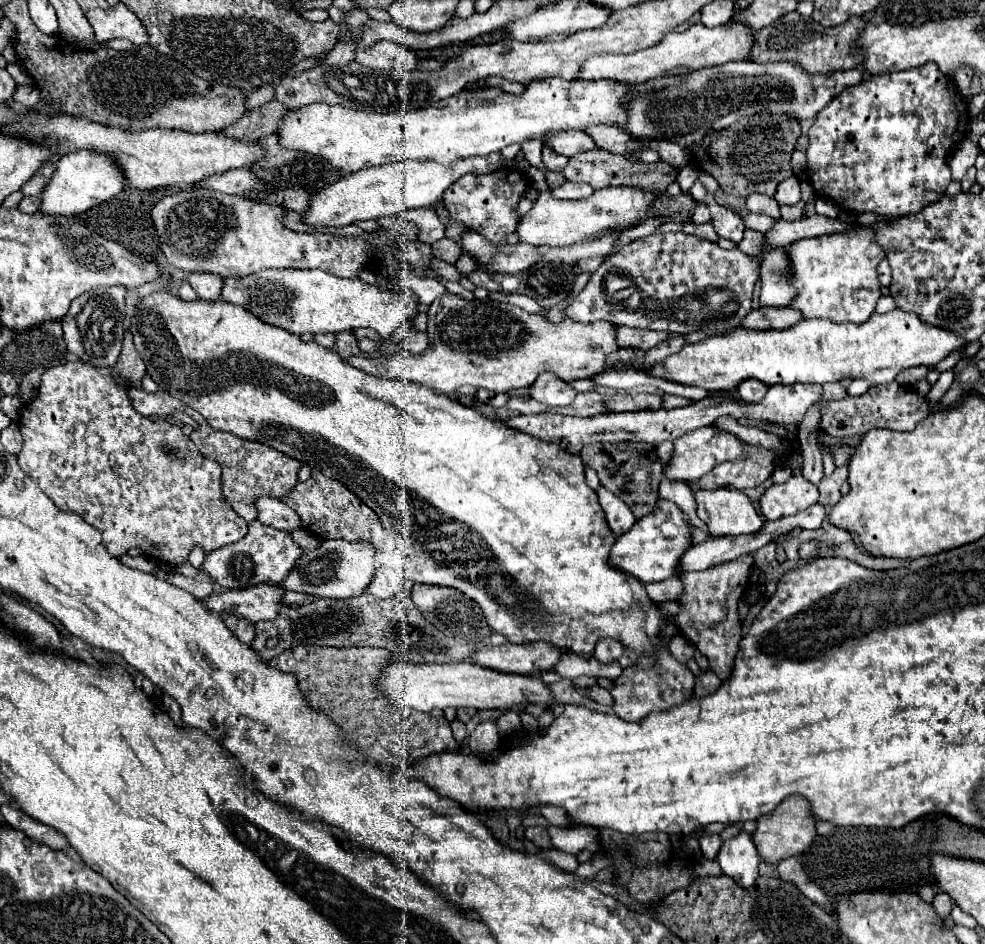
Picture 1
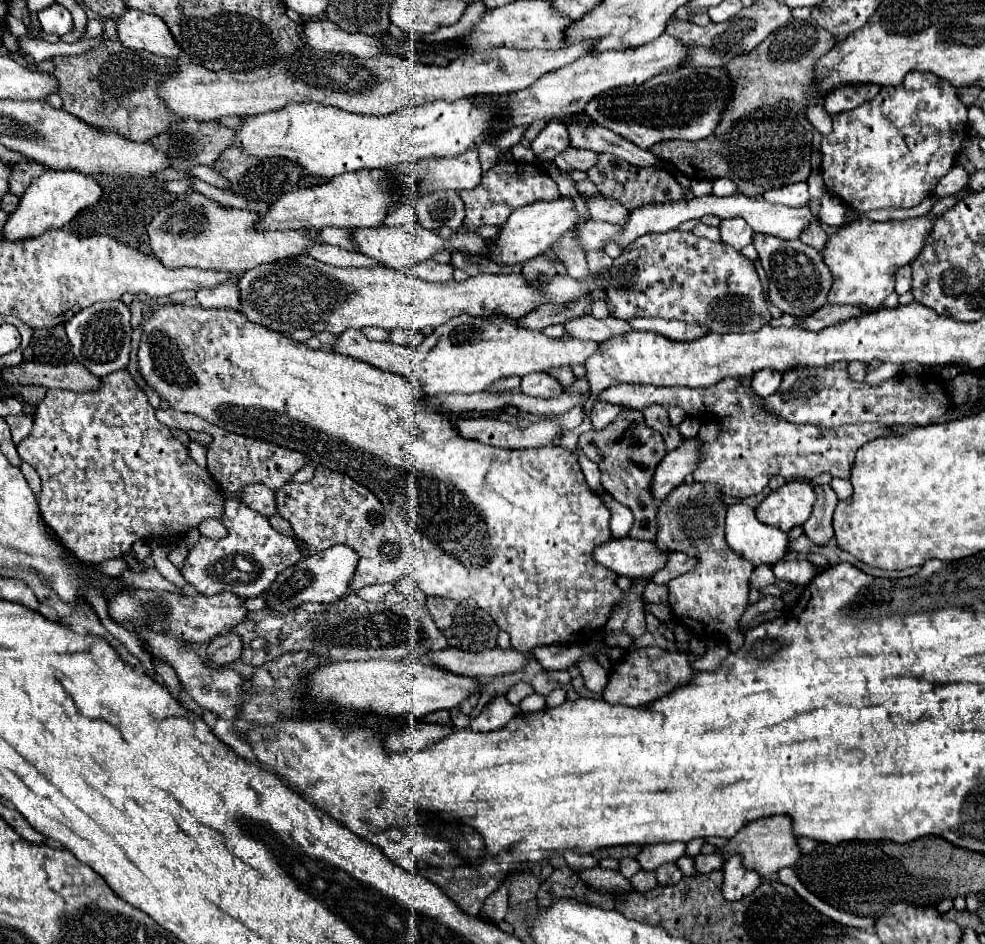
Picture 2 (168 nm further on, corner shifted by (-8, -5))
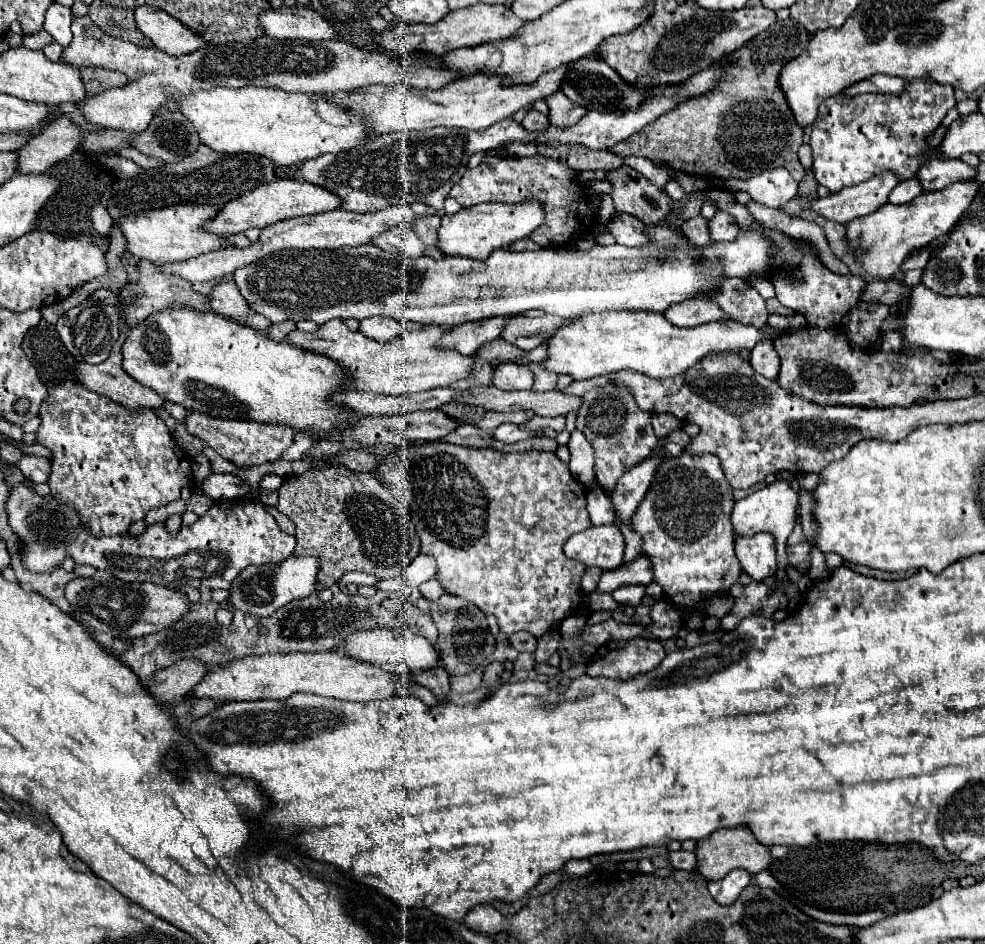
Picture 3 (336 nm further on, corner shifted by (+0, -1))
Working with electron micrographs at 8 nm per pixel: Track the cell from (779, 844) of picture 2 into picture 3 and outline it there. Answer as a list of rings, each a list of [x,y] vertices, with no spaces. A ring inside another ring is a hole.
[[[736,827],[736,829],[720,829],[716,833],[712,833],[706,839],[700,839],[696,845],[696,873],[706,879],[706,881],[716,881],[716,879],[724,879],[732,869],[746,869],[750,875],[756,875],[758,871],[766,869],[770,865],[772,857],[768,847],[760,845],[752,833],[748,833],[748,829],[744,827]]]

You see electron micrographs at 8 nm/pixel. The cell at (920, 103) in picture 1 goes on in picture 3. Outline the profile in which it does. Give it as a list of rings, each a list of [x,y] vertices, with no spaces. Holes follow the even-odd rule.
[[[908,81],[908,93],[904,97],[880,97],[872,93],[862,93],[856,97],[842,95],[824,101],[818,109],[818,117],[812,123],[810,147],[814,153],[814,175],[820,185],[828,187],[830,193],[838,193],[844,187],[858,185],[876,173],[888,169],[910,179],[918,173],[920,161],[918,155],[926,151],[926,137],[942,123],[948,109],[956,105],[954,89],[950,85],[932,85],[932,81]]]

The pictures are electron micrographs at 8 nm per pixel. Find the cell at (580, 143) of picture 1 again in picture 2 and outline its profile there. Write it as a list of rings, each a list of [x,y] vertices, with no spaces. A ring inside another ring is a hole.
[[[552,119],[540,135],[532,141],[532,151],[538,159],[552,161],[556,155],[560,155],[566,147],[570,147],[570,135],[568,127],[560,119]]]

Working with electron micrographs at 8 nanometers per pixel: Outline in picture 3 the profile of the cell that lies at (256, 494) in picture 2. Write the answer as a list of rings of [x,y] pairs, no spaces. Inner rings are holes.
[[[210,473],[202,481],[202,491],[214,499],[234,499],[234,497],[246,497],[250,493],[250,487],[242,485],[236,475],[222,475],[222,473]]]

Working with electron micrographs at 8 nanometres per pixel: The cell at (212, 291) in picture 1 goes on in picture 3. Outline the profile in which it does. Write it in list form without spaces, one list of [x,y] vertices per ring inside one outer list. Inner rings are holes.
[[[234,281],[216,285],[214,291],[210,293],[210,305],[212,305],[214,313],[228,317],[232,321],[242,321],[250,313],[248,301],[244,297],[240,297],[240,291]]]

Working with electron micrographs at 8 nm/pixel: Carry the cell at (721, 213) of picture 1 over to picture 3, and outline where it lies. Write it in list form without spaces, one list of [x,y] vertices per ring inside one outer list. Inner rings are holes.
[[[716,211],[716,215],[708,221],[708,227],[710,227],[710,237],[714,241],[732,241],[732,237],[736,237],[736,233],[740,231],[732,215],[724,211]]]

